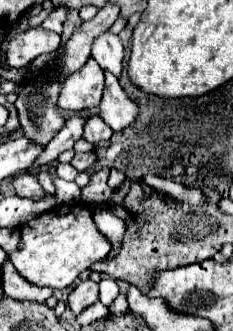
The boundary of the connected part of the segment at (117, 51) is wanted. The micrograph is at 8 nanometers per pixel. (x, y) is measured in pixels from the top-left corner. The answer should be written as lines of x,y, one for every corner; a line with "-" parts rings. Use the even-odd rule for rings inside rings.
103,32
97,36
93,48
91,48
91,58
105,70
113,72
117,78
121,74
121,60
124,59
124,46
121,38
111,32

